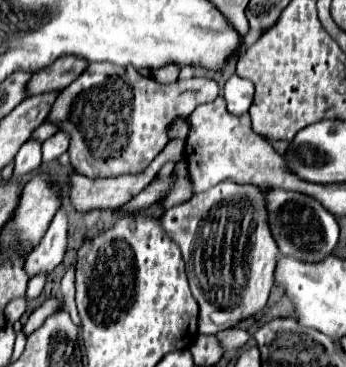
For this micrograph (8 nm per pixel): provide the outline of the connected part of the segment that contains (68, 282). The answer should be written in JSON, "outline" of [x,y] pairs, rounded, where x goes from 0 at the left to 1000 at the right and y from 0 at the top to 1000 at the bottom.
{"outline":[[[199,728],[199,738],[176,760],[176,804],[182,804],[182,820],[188,820],[211,880],[231,891],[234,869],[217,826],[217,733],[211,728]]]}

